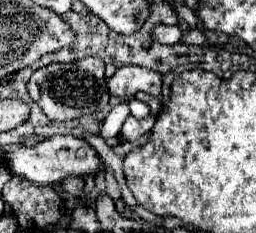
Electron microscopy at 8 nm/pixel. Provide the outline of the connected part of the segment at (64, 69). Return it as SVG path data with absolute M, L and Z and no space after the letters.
M85 57L73 63L53 63L43 69L37 69L27 89L31 99L45 111L51 121L71 121L83 115L99 113L109 105L111 99L105 81L103 59L99 57Z

